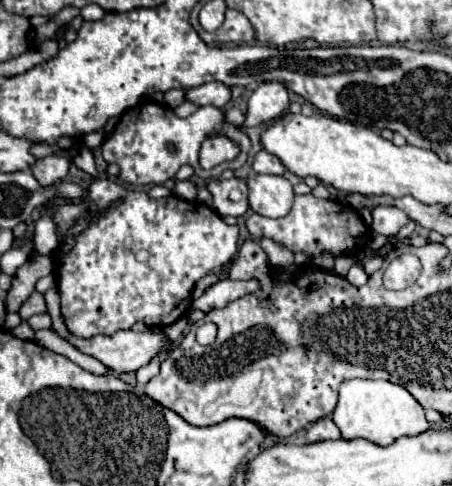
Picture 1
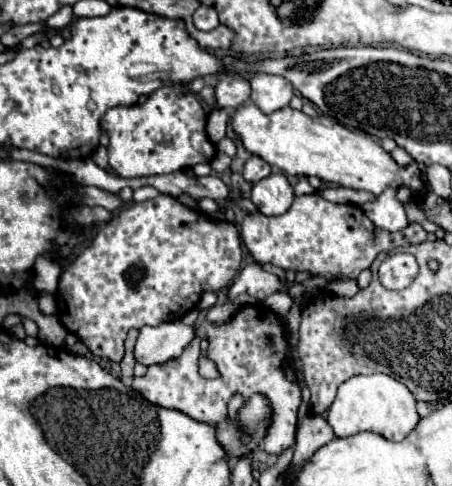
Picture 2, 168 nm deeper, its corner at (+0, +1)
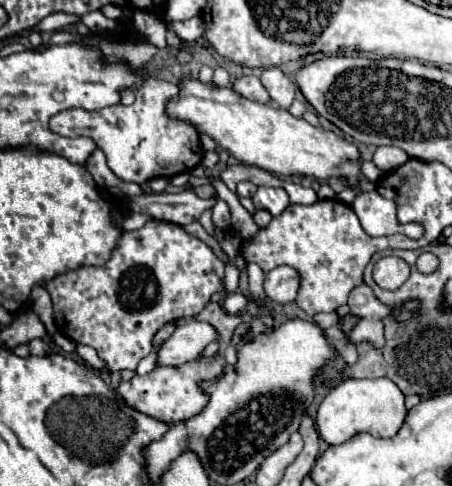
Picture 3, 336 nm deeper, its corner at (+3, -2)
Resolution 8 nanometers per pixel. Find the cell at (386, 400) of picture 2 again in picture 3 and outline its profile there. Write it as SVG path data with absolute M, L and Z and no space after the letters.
M349 378L333 388L317 408L317 432L327 444L343 444L359 432L369 432L375 438L391 438L405 420L405 398L387 378Z

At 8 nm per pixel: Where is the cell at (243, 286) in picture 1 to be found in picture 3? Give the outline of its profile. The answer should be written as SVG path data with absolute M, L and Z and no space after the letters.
M279 266L265 274L265 284L263 284L265 294L277 304L293 302L297 298L299 286L301 286L299 272L291 266Z

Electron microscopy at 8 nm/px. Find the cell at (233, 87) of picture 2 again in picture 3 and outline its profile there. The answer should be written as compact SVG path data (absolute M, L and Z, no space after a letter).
M243 76L243 78L235 80L233 90L237 90L241 96L245 96L249 100L255 100L255 102L261 102L261 104L271 102L269 92L263 88L263 84L261 84L261 80L257 76Z

